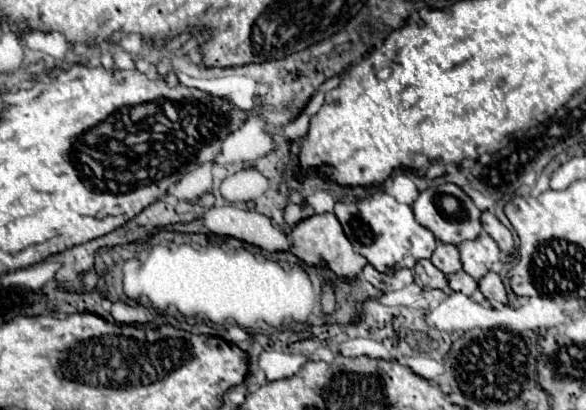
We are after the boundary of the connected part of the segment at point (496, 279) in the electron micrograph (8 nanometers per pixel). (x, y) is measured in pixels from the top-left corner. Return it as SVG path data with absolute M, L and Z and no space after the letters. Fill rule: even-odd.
M487 273L483 279L479 279L479 291L487 299L507 303L507 291L505 291L505 285L497 273Z

